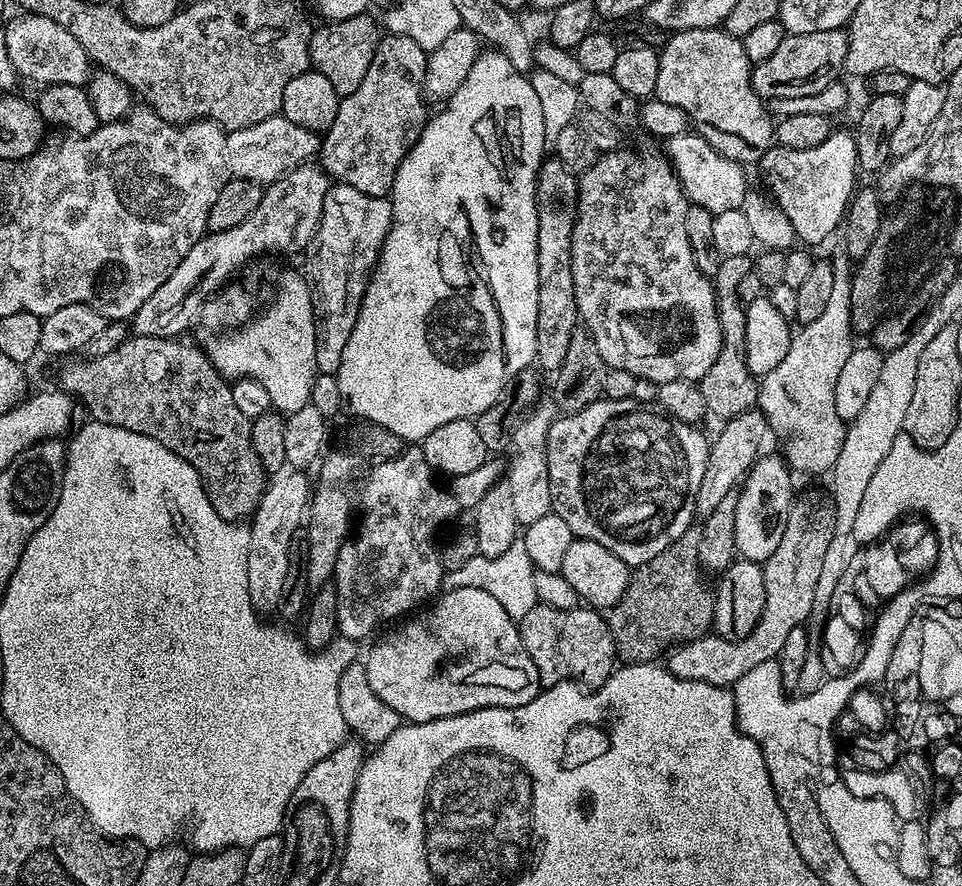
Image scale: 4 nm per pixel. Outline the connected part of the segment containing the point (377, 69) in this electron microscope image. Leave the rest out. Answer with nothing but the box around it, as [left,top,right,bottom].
[318,35,430,197]

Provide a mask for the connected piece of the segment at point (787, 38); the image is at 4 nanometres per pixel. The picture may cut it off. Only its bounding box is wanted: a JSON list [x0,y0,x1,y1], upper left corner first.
[751,29,849,99]

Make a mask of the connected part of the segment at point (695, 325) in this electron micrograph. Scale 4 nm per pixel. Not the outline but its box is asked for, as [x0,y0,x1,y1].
[572,152,722,385]

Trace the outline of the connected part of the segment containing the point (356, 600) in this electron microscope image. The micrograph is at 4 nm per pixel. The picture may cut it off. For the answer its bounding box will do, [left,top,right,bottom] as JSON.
[334,446,506,642]

